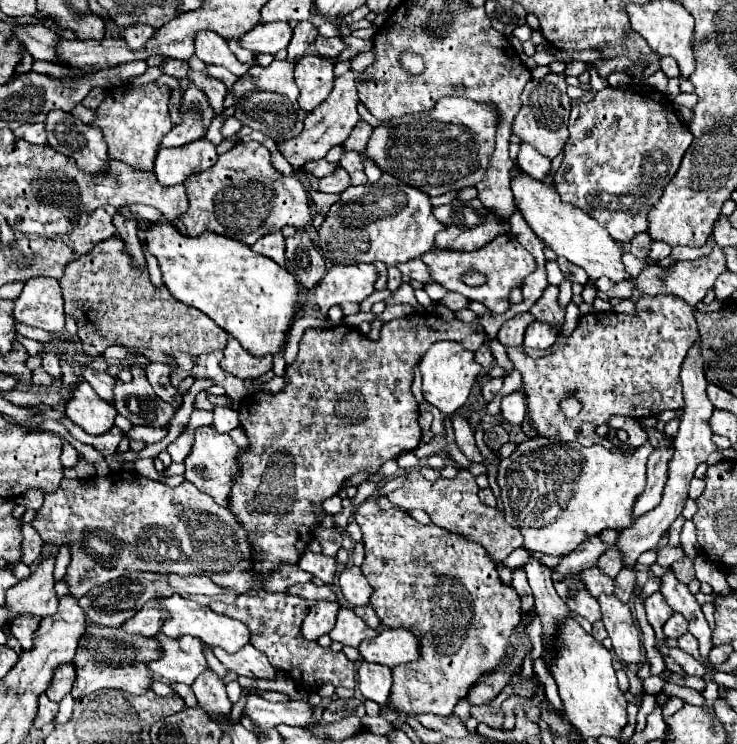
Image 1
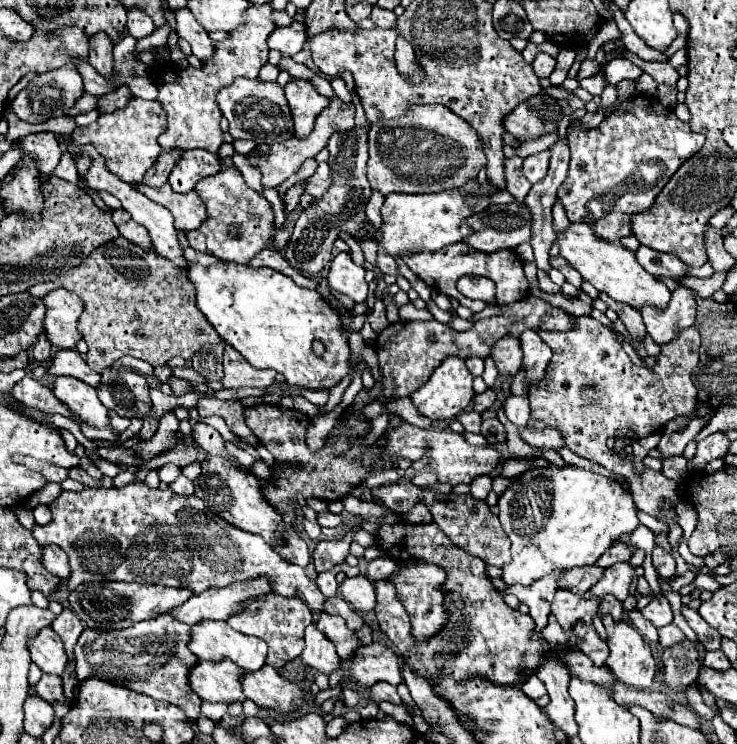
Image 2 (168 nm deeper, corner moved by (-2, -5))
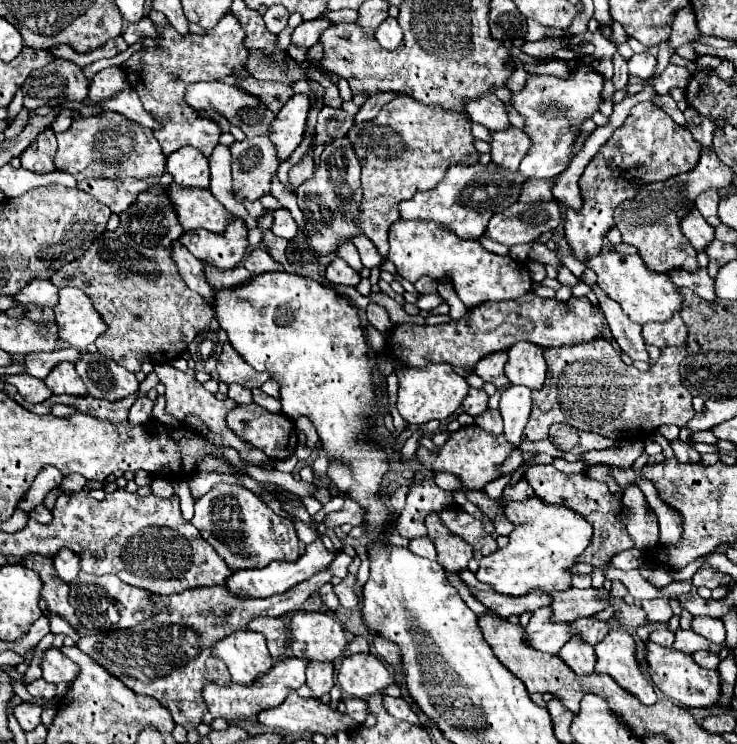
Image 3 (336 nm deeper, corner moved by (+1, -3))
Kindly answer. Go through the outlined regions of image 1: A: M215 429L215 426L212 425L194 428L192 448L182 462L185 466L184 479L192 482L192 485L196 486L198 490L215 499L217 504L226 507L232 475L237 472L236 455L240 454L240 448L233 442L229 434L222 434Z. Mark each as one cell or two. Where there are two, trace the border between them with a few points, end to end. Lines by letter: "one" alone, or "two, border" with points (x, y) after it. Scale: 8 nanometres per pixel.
A: one

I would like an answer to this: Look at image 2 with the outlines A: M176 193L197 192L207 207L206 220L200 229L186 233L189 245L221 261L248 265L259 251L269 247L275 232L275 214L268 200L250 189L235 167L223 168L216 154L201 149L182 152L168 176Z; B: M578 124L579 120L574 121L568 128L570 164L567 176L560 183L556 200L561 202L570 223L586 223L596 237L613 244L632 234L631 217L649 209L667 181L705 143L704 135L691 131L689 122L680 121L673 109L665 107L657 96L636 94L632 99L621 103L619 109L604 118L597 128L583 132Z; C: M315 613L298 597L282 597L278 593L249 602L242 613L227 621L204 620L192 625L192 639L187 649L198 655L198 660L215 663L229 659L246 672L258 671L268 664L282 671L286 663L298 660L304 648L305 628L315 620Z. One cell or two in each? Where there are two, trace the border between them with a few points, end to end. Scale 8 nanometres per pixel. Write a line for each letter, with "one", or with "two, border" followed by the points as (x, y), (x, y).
A: two, border (222, 168), (215, 174), (203, 177), (196, 184), (194, 190)
B: one
C: two, border (225, 622), (244, 634), (258, 636), (267, 646), (266, 663)

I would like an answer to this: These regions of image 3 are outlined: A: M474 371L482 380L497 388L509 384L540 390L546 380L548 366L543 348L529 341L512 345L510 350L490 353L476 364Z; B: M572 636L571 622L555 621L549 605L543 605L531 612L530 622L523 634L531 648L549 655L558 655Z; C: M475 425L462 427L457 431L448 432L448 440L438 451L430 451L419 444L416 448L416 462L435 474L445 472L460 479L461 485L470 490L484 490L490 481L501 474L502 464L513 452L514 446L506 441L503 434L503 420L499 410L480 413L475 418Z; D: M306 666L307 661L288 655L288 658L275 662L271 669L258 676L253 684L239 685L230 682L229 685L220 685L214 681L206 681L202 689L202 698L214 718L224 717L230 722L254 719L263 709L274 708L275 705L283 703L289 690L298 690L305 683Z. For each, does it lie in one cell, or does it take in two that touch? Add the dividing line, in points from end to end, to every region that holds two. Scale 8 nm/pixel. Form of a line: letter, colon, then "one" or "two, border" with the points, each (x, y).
A: two, border (507, 350), (504, 373), (510, 383)
B: one
C: two, border (475, 424), (492, 435), (502, 434)
D: one

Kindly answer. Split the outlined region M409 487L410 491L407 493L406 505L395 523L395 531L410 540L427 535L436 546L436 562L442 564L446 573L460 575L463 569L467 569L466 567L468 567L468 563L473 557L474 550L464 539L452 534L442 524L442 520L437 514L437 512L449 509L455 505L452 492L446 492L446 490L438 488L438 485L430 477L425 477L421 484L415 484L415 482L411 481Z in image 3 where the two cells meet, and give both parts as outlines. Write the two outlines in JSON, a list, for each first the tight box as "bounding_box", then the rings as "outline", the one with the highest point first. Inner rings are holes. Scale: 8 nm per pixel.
[{"bounding_box":[395,477,455,539],"outline":[[[425,477],[421,484],[411,481],[406,505],[395,523],[395,531],[406,539],[427,535],[425,519],[432,512],[440,512],[455,505],[452,492],[438,488],[433,479]]]},{"bounding_box":[425,512,473,575],"outline":[[[432,512],[425,519],[427,536],[436,546],[436,562],[442,564],[446,573],[460,575],[463,569],[467,569],[469,561],[473,557],[471,545],[464,539],[451,533],[442,524],[437,512]]]}]

